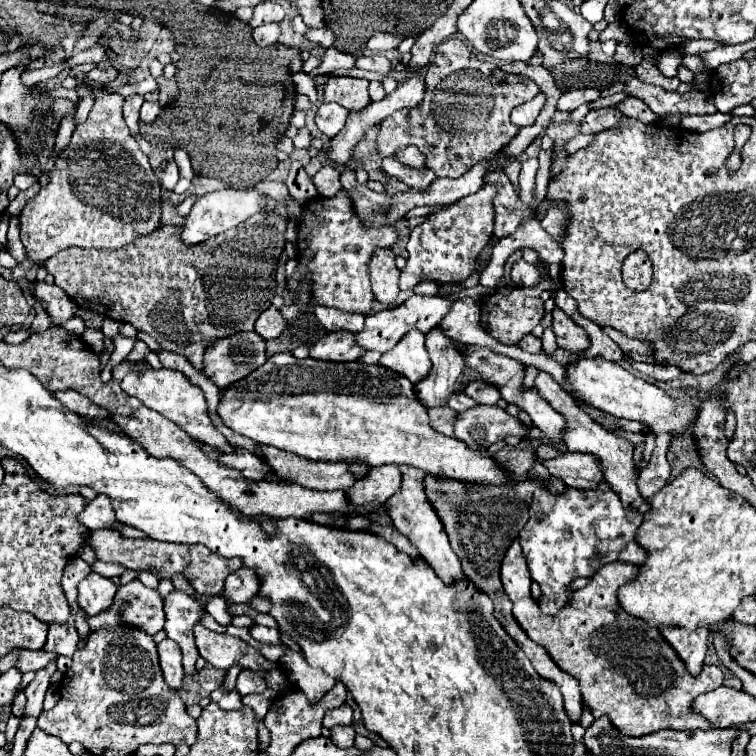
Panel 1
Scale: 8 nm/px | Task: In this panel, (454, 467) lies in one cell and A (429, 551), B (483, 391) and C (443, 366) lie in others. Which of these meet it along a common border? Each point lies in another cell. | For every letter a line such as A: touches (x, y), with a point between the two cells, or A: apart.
A: touches (415, 467)
B: apart
C: touches (418, 399)

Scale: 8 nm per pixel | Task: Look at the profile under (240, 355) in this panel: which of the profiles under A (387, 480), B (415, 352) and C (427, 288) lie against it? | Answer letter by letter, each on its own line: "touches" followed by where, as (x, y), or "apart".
A: apart
B: apart
C: apart

